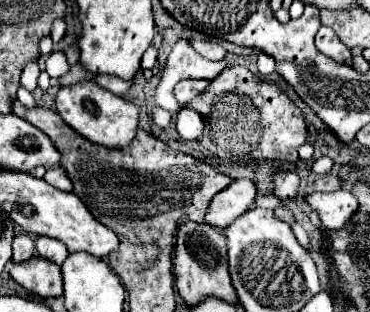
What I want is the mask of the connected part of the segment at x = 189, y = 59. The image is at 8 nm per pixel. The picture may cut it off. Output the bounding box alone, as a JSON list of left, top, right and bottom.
[155,41,223,113]

